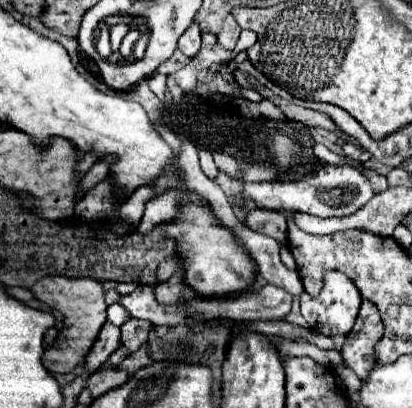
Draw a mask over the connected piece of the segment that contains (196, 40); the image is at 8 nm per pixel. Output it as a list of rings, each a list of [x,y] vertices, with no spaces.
[[[193,23],[189,29],[185,29],[185,33],[179,37],[179,49],[191,59],[201,49],[201,31],[199,31],[197,23]]]

